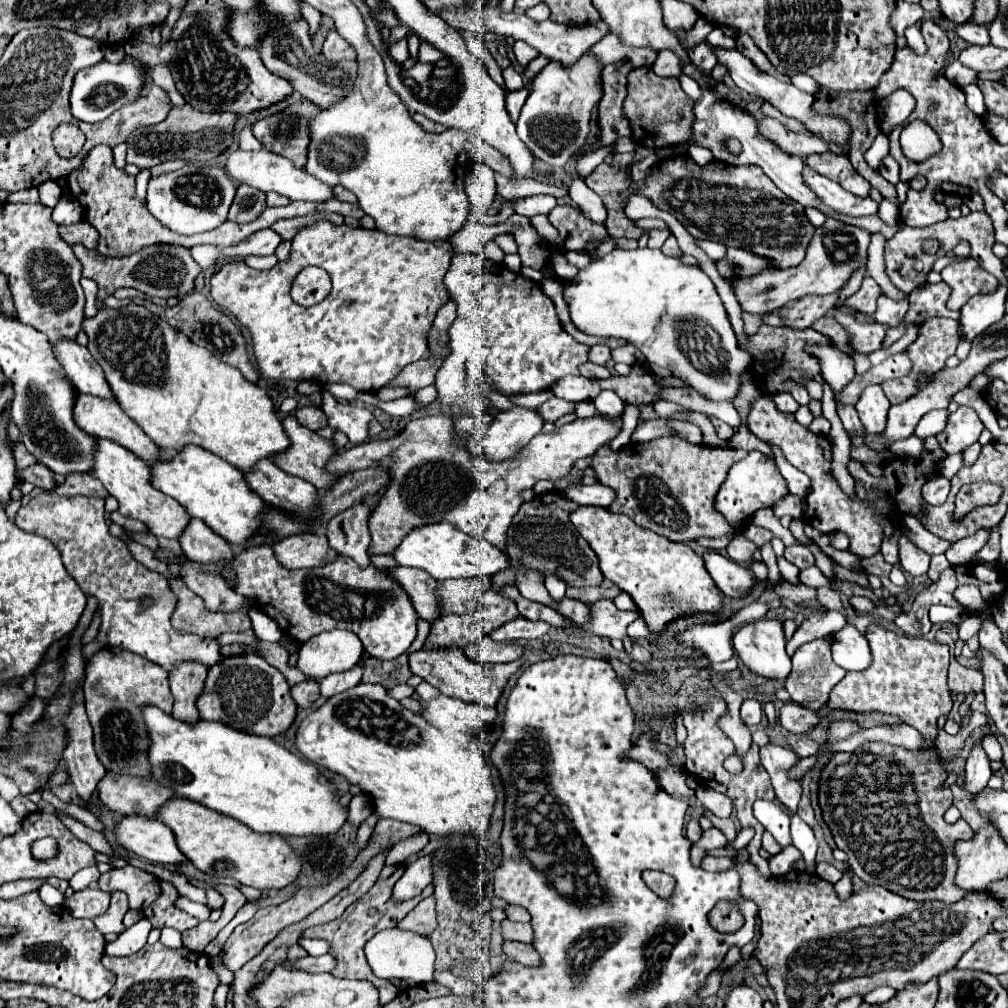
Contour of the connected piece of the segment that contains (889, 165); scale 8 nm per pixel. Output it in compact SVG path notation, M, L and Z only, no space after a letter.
M889 154L882 160L878 171L893 185L896 185L900 180L899 165Z

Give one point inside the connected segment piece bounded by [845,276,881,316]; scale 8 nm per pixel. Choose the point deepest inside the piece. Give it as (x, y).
(865, 299)

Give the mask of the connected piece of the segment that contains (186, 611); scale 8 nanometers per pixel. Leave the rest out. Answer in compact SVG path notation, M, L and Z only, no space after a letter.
M171 580L171 590L179 596L177 610L173 612L173 628L201 634L201 636L219 636L223 632L243 632L251 628L249 616L241 612L211 612L205 608L203 598L193 594L183 580Z

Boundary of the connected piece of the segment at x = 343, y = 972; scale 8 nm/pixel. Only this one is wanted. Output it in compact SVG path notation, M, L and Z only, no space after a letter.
M403 864L385 866L383 872L379 874L377 882L373 884L373 888L371 888L363 898L359 898L357 902L353 902L353 904L343 912L341 918L331 920L331 922L327 922L327 924L319 924L319 926L307 928L307 930L303 932L303 938L321 938L321 940L327 940L327 942L333 946L333 948L331 948L331 954L337 958L337 968L333 970L333 974L335 974L337 978L353 978L353 980L367 980L367 982L371 982L371 984L379 990L379 994L381 994L381 1000L379 1000L379 1002L381 1002L383 1006L399 994L399 988L393 986L389 980L377 978L377 976L371 972L369 964L365 962L363 946L365 946L367 940L371 940L377 932L381 932L381 930L385 930L385 928L395 928L395 926L399 924L399 920L403 920L403 918L407 916L407 912L409 912L421 898L427 898L427 896L433 894L433 884L429 884L429 886L425 888L425 892L421 892L421 896L415 896L415 898L405 900L405 902L395 902L391 892L393 892L395 882L401 878L403 870L405 870Z

